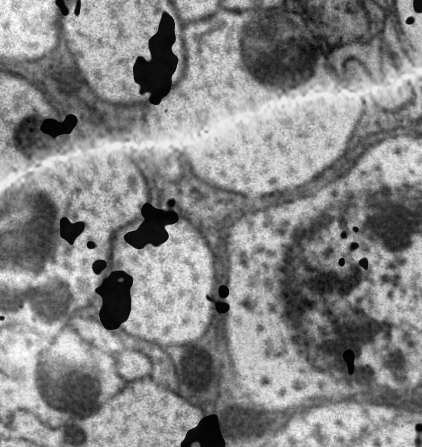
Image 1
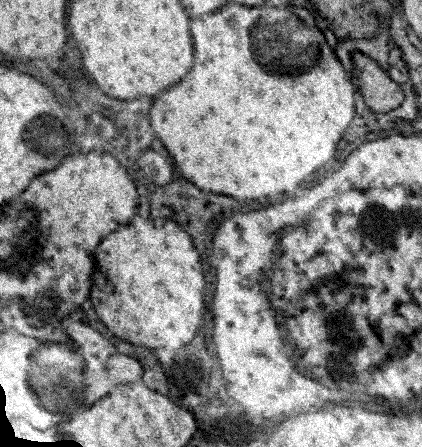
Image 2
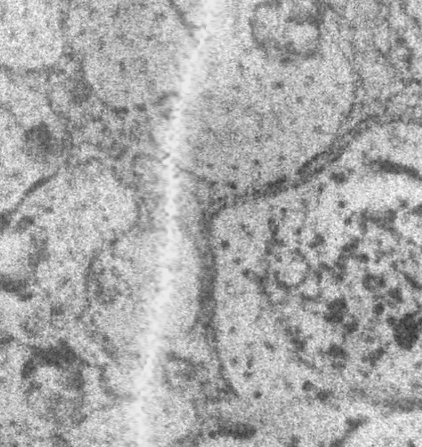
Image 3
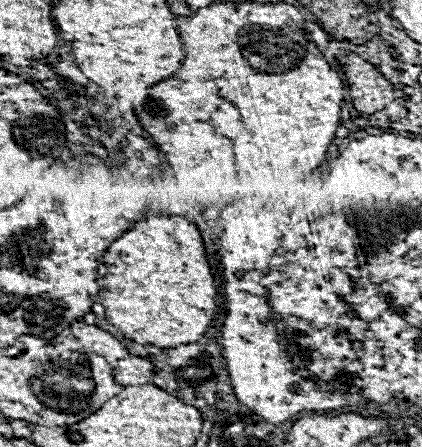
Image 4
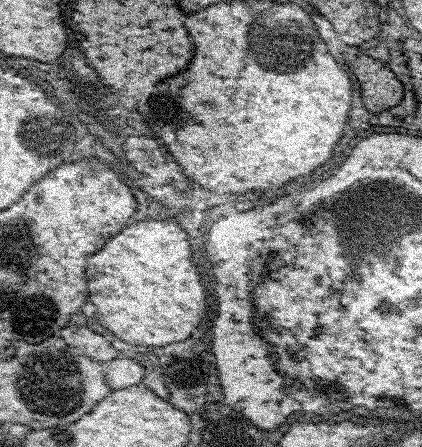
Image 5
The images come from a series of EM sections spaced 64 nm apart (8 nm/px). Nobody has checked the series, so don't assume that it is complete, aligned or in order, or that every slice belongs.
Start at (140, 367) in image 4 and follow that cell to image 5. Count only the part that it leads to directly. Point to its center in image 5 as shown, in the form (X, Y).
(122, 373)

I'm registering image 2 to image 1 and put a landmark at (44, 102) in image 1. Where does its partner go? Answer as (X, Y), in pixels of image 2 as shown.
(53, 99)

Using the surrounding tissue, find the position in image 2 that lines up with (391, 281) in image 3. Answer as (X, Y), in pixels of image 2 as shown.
(389, 292)

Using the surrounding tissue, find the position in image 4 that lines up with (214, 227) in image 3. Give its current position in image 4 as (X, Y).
(223, 238)

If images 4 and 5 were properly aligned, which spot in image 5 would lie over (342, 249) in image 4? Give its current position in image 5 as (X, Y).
(332, 249)

